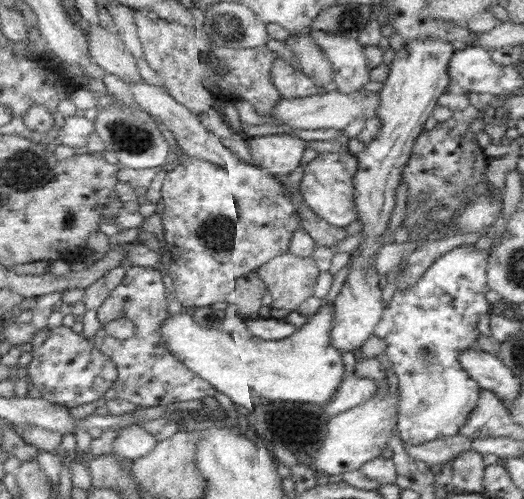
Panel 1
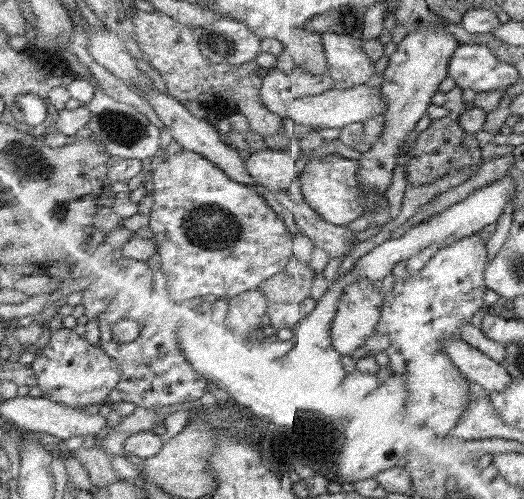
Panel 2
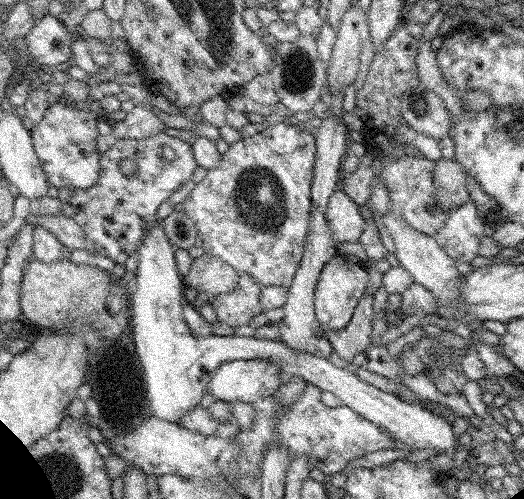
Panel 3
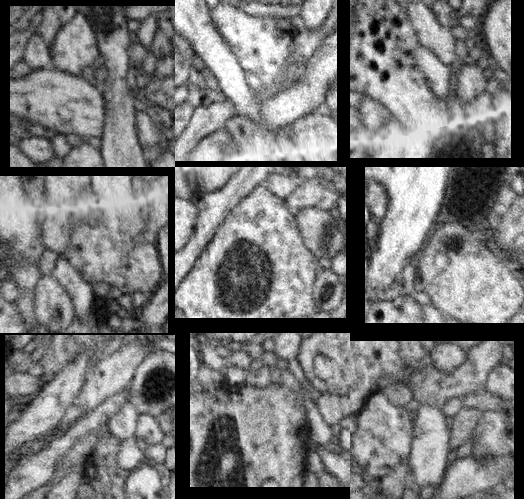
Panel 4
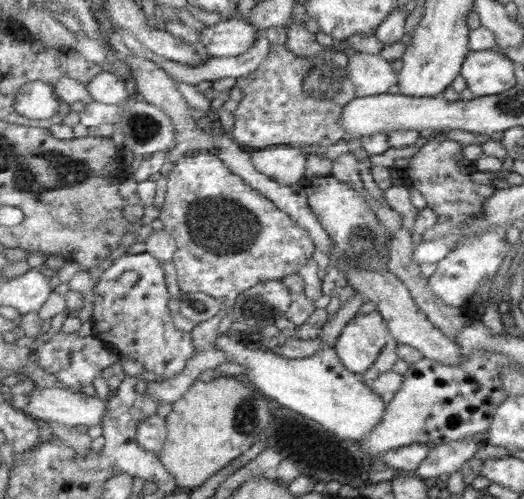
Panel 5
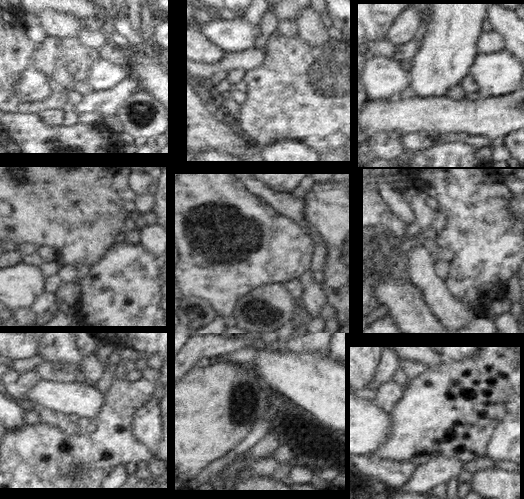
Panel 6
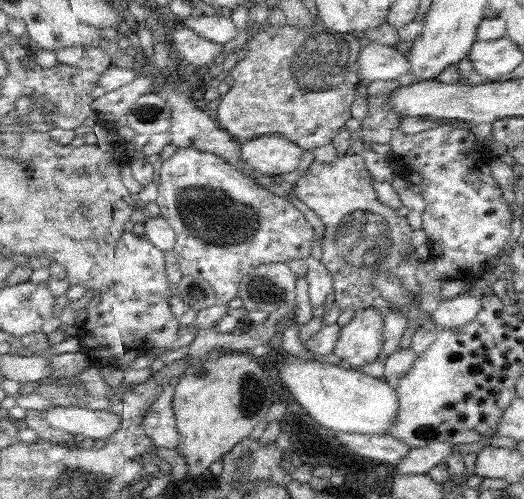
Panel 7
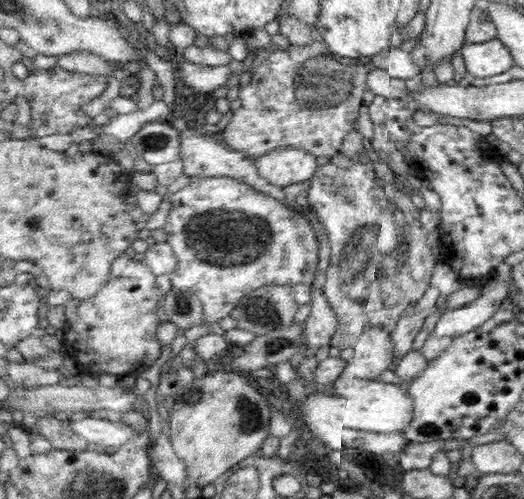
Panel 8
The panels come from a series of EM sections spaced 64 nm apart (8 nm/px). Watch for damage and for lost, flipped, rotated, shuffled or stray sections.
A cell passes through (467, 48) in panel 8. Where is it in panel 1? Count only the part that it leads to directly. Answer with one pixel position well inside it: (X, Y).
(471, 68)

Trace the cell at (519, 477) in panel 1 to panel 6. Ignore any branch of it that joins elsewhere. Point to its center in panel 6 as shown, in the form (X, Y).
(504, 486)

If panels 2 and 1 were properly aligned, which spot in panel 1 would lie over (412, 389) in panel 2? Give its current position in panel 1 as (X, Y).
(415, 390)

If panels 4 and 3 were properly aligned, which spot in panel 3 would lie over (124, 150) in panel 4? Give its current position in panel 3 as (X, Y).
(437, 276)

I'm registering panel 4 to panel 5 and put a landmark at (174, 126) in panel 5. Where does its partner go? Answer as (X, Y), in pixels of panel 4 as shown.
(156, 348)

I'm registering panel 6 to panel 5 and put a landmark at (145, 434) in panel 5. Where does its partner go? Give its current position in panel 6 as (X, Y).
(137, 422)

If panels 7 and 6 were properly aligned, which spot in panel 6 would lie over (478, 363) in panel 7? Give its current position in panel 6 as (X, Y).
(473, 390)

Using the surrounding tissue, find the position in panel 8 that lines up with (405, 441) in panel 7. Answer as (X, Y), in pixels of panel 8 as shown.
(410, 437)

